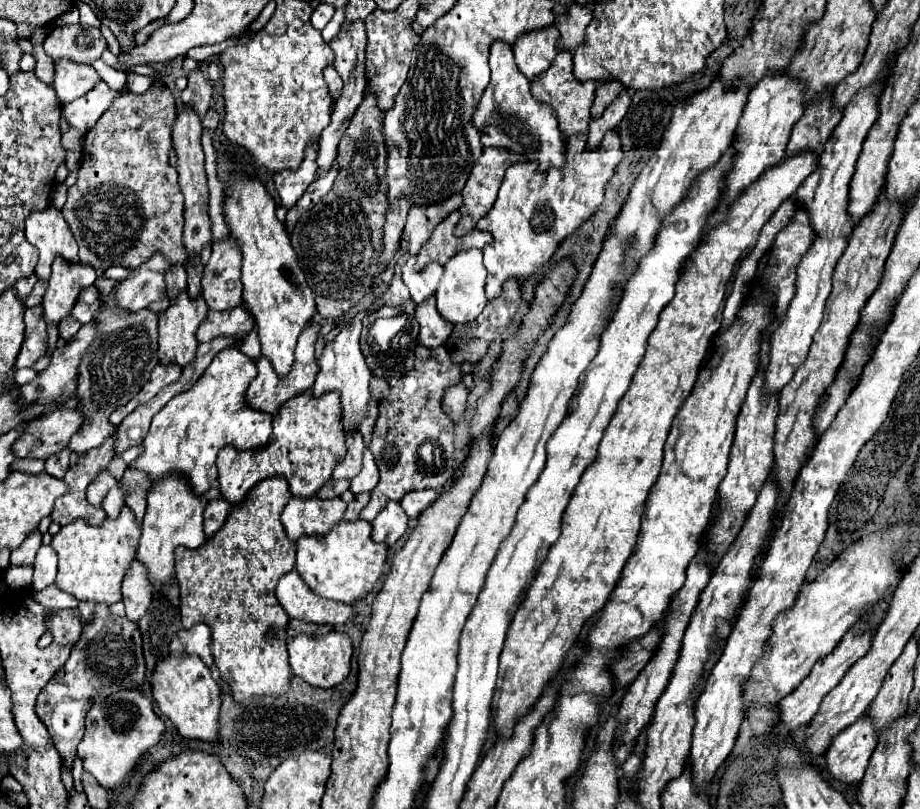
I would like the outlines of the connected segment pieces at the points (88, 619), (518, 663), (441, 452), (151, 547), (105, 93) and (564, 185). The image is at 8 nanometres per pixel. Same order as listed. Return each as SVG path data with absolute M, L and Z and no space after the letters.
M79 603L83 633L75 643L67 663L51 677L37 697L35 713L45 723L55 749L59 751L67 771L73 769L77 757L77 745L85 731L85 717L95 703L101 703L105 697L117 691L139 689L145 679L145 661L141 649L139 627L125 617L113 617L107 605Z
M803 153L797 157L787 157L785 161L767 169L755 183L751 183L743 191L743 195L739 195L737 201L731 203L729 219L723 225L715 227L711 235L707 235L707 241L693 253L691 265L679 277L675 297L659 315L659 323L649 337L647 353L639 363L639 369L635 371L629 391L623 395L623 401L619 401L619 407L609 427L605 429L605 435L599 443L599 453L595 461L585 469L563 513L561 537L549 549L549 555L543 561L535 581L531 583L523 605L519 605L519 611L515 613L515 619L507 633L505 647L499 659L499 679L495 689L495 701L491 705L495 729L499 735L505 735L505 737L511 735L515 721L533 707L533 703L543 693L545 685L557 675L563 663L563 657L569 651L569 647L577 641L577 635L583 623L593 613L601 611L609 595L613 593L615 583L619 581L621 571L637 543L641 517L645 511L645 499L651 485L659 477L661 461L663 461L663 445L667 441L671 423L679 413L683 401L689 397L697 381L697 373L707 353L707 347L721 325L721 313L725 307L729 285L733 285L733 279L735 279L735 269L739 267L739 261L755 247L759 231L765 225L765 221L773 215L773 211L781 205L781 201L789 199L797 191L797 187L815 171L815 167L817 167L817 159L811 153Z
M415 349L415 367L403 379L391 379L391 393L379 403L379 419L375 423L373 441L369 445L381 471L379 485L371 491L371 501L363 509L361 519L373 521L387 501L401 501L405 493L415 489L441 489L453 475L453 421L443 413L441 399L445 391L463 381L459 365L451 363L447 349Z
M165 477L159 485L155 485L147 495L147 513L143 517L141 541L137 547L137 561L143 563L147 569L147 577L153 589L167 587L173 579L173 551L175 547L183 545L187 549L197 549L205 543L203 533L203 501L187 489L187 481L183 477Z
M103 81L91 89L91 93L87 93L87 97L79 97L67 105L63 105L63 117L65 121L79 129L81 133L87 133L87 129L91 129L97 119L101 117L101 113L105 113L111 105L111 101L119 95L119 91L111 91Z
M607 131L599 149L595 151L587 151L585 141L587 137L571 137L571 141L567 141L567 165L563 165L563 169L547 169L547 173L539 173L537 165L529 161L515 163L507 169L493 209L477 223L477 229L489 231L495 237L493 245L483 249L483 265L487 269L485 295L489 301L501 295L501 287L507 279L529 279L535 275L535 271L541 271L541 267L549 263L549 259L557 251L559 243L565 237L573 235L603 203L605 185L613 177L617 163L623 159L621 141L615 131Z

